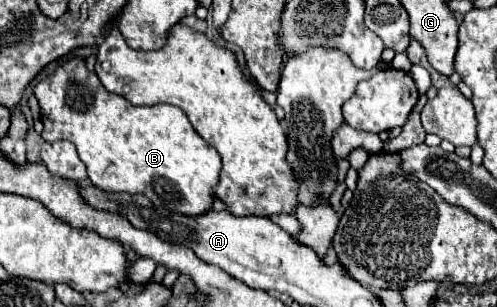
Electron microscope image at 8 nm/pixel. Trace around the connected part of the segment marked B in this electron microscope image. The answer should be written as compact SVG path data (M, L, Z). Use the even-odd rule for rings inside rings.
M72 58L54 74L44 78L36 88L34 94L42 108L42 122L44 132L42 138L46 142L68 140L76 146L80 160L88 168L88 178L92 184L104 192L128 192L128 194L144 194L152 200L154 206L166 208L184 216L202 216L212 210L214 190L220 182L222 172L222 158L220 154L206 144L184 112L176 106L158 104L158 106L132 106L122 96L116 96L102 88L96 72L90 72L82 58Z

